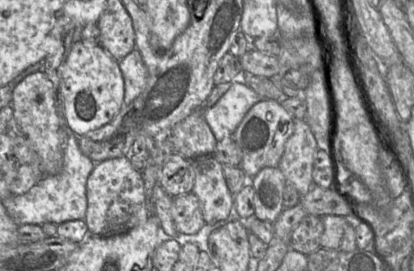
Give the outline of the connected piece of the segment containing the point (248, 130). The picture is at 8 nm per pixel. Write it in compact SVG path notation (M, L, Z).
M261 99L247 112L236 131L231 135L235 144L242 151L239 167L249 176L254 177L266 167L277 167L284 152L286 141L293 134L294 117L277 100Z

